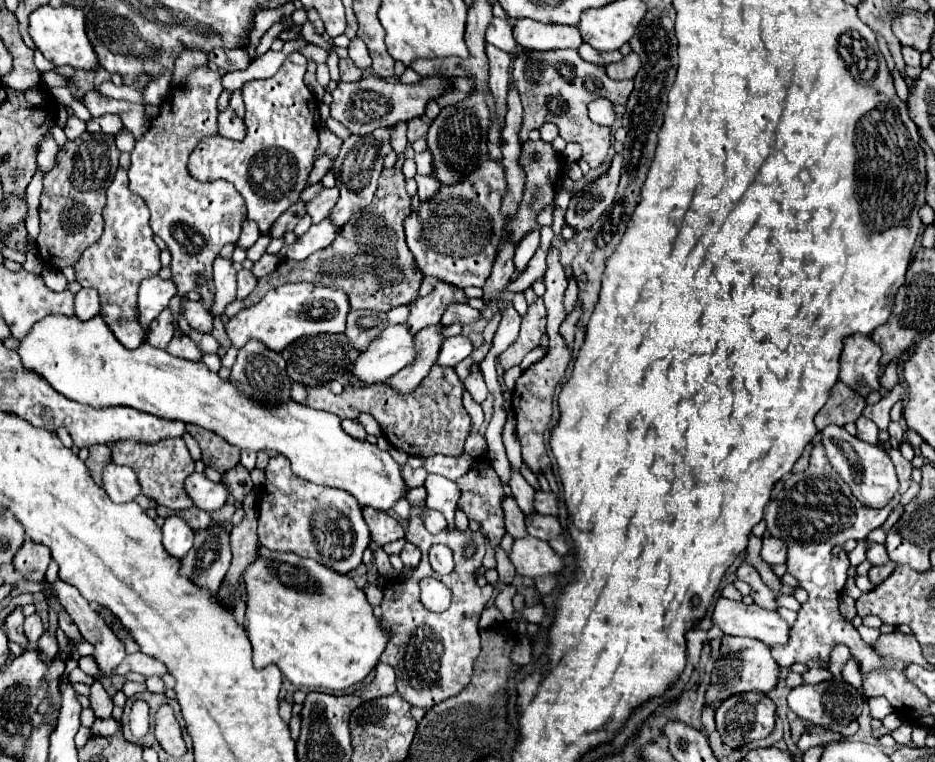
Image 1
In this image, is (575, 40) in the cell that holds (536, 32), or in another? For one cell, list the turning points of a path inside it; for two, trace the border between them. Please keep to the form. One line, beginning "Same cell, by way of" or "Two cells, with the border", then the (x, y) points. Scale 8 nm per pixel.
Same cell, by way of (555, 39)

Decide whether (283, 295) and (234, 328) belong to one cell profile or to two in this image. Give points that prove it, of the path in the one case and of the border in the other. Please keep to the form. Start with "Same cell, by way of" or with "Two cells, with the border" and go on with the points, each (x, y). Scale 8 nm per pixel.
Same cell, by way of (241, 329)

